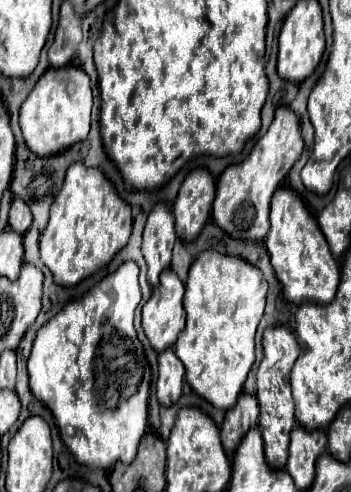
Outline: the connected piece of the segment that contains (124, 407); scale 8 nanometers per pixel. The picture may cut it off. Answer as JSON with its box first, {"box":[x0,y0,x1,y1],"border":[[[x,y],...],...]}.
{"box":[28,261,152,471],"border":[[[126,261],[86,295],[66,303],[62,311],[38,331],[28,357],[28,377],[34,397],[46,403],[54,413],[60,437],[74,459],[92,469],[110,471],[116,461],[130,463],[148,427],[148,389],[152,373],[134,329],[134,309],[138,303],[138,265]]]}

